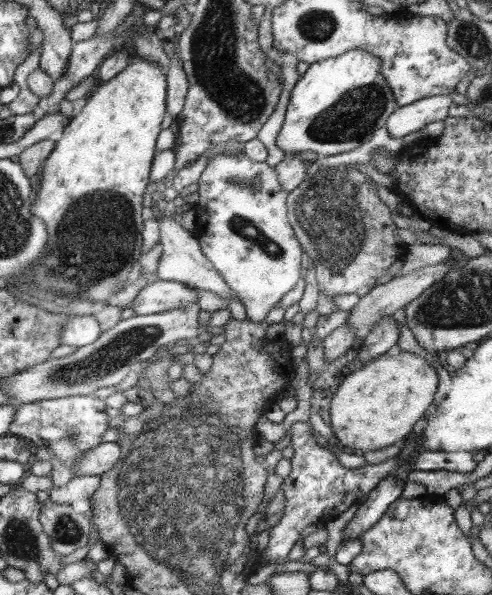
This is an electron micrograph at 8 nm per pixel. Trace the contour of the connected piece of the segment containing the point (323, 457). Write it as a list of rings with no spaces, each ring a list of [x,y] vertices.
[[[298,421],[291,425],[292,438],[288,446],[293,449],[293,457],[290,458],[291,472],[281,485],[286,497],[285,507],[278,525],[270,529],[268,547],[260,552],[268,562],[286,558],[306,527],[324,525],[336,519],[353,503],[367,497],[392,471],[404,465],[404,460],[394,456],[382,463],[363,464],[354,469],[346,468],[338,462],[336,454],[316,442],[312,431],[314,428],[310,422]]]

